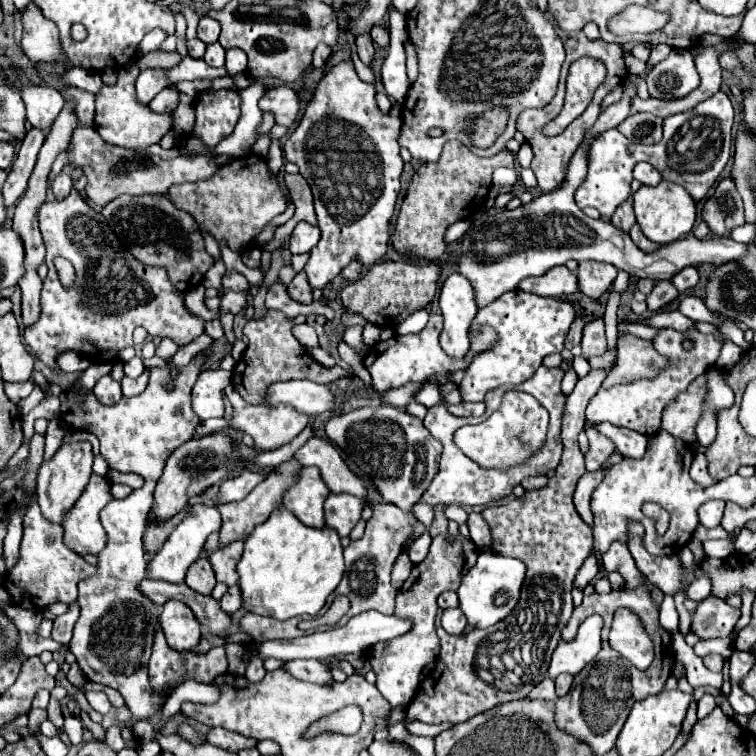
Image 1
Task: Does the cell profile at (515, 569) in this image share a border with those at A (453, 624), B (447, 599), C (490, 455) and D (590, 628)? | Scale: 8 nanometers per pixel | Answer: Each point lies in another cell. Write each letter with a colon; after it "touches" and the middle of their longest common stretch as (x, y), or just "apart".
A: touches (463, 614)
B: touches (457, 598)
C: apart
D: apart

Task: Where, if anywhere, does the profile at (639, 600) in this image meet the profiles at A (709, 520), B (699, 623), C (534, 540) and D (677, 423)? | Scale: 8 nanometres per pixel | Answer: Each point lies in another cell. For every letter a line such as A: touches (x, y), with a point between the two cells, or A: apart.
A: apart
B: apart
C: touches (566, 624)
D: apart

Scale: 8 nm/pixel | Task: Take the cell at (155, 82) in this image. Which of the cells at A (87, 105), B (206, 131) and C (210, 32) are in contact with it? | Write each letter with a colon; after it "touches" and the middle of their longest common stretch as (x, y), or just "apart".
A: apart
B: apart
C: apart

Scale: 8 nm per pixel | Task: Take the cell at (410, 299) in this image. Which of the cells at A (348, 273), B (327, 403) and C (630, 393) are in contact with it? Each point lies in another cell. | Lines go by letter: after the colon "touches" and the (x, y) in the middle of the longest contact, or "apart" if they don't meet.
A: touches (358, 278)
B: apart
C: apart

